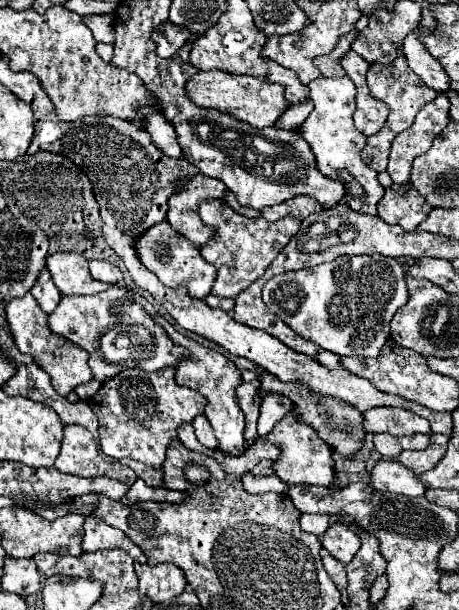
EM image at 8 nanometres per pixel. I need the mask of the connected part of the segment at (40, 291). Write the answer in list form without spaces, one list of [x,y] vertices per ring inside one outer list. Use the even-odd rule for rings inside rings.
[[[43,268],[35,280],[35,286],[29,290],[33,294],[33,298],[37,300],[37,304],[47,312],[51,314],[53,308],[57,308],[57,302],[61,298],[61,292],[53,286],[53,280],[49,278],[49,270]]]

